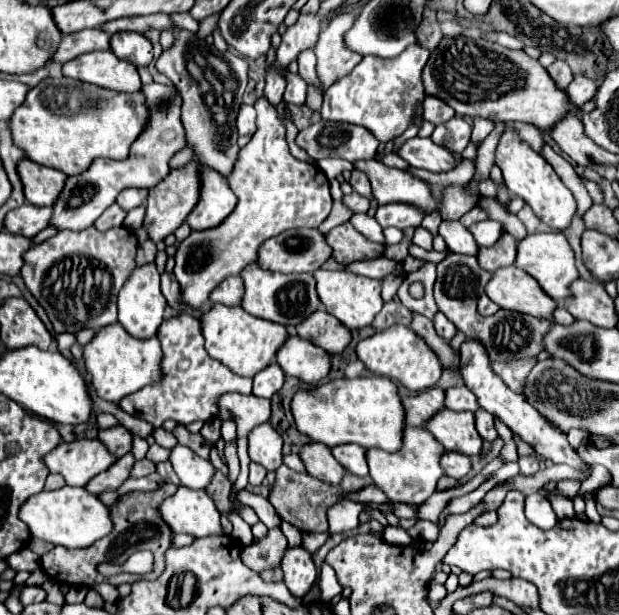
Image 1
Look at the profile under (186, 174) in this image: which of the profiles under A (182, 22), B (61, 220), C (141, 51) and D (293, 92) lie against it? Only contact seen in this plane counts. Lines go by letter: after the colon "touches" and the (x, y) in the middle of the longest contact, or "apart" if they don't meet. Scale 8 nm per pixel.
A: apart
B: touches (160, 180)
C: apart
D: apart

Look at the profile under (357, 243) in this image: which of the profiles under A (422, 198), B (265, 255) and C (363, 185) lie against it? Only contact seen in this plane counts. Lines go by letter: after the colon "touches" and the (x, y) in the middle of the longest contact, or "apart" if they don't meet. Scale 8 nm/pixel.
A: apart
B: touches (328, 245)
C: apart

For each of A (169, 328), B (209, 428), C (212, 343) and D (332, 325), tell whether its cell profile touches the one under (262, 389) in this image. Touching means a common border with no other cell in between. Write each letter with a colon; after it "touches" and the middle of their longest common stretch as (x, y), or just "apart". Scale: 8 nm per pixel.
A: touches (252, 385)
B: apart
C: touches (263, 369)
D: apart

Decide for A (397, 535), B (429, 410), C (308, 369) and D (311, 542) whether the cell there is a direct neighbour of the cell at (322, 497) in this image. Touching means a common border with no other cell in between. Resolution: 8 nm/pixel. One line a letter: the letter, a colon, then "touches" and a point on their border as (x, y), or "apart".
A: apart
B: apart
C: apart
D: touches (314, 532)

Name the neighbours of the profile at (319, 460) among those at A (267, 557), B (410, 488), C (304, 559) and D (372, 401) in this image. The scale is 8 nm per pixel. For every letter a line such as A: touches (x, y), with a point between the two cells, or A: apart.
A: apart
B: apart
C: apart
D: touches (322, 443)

